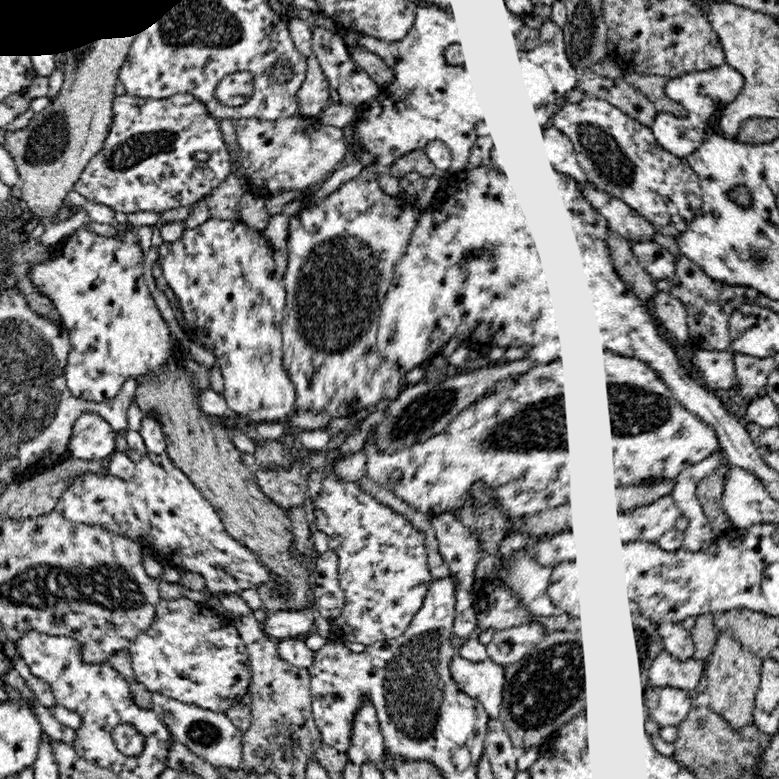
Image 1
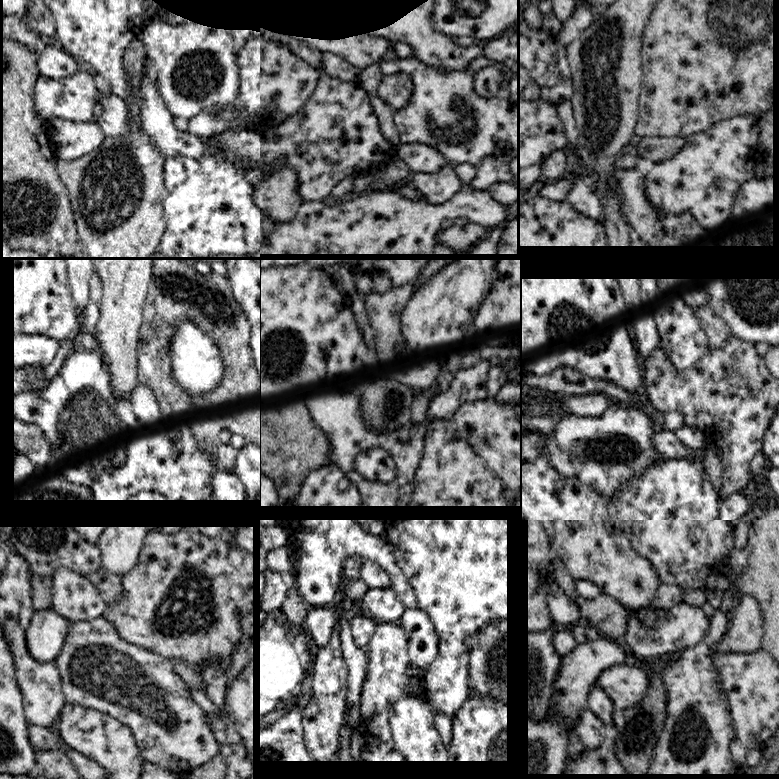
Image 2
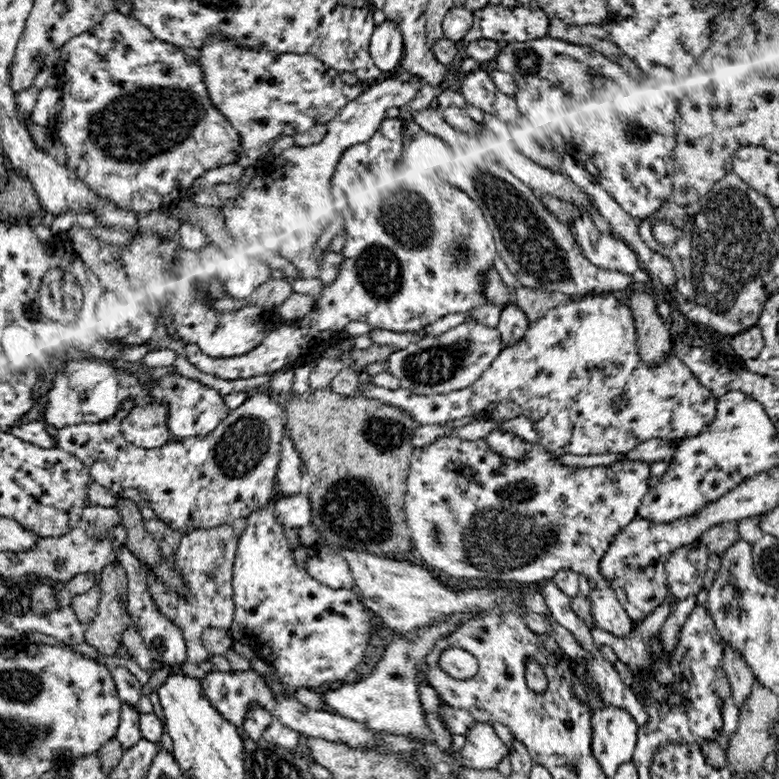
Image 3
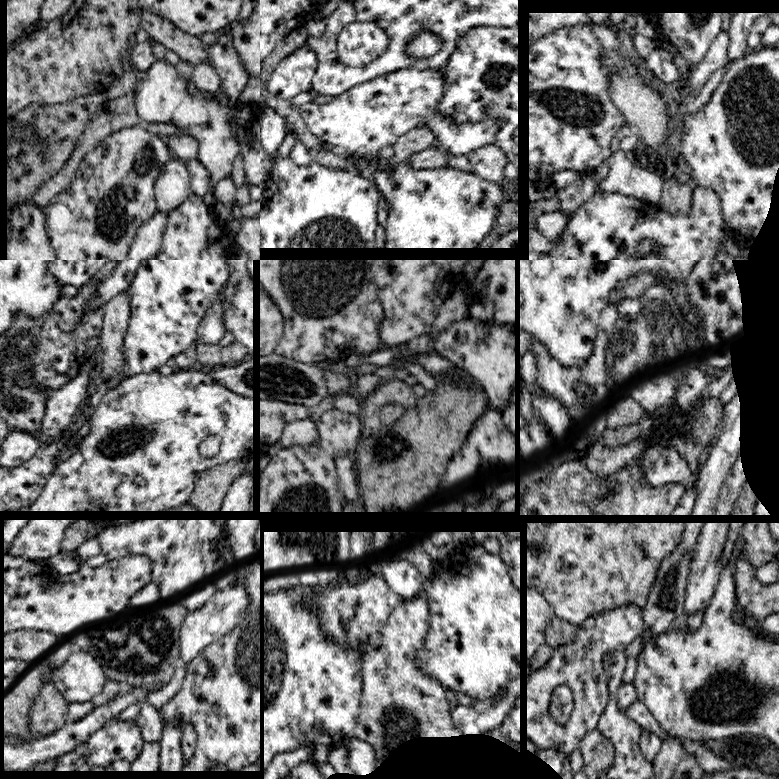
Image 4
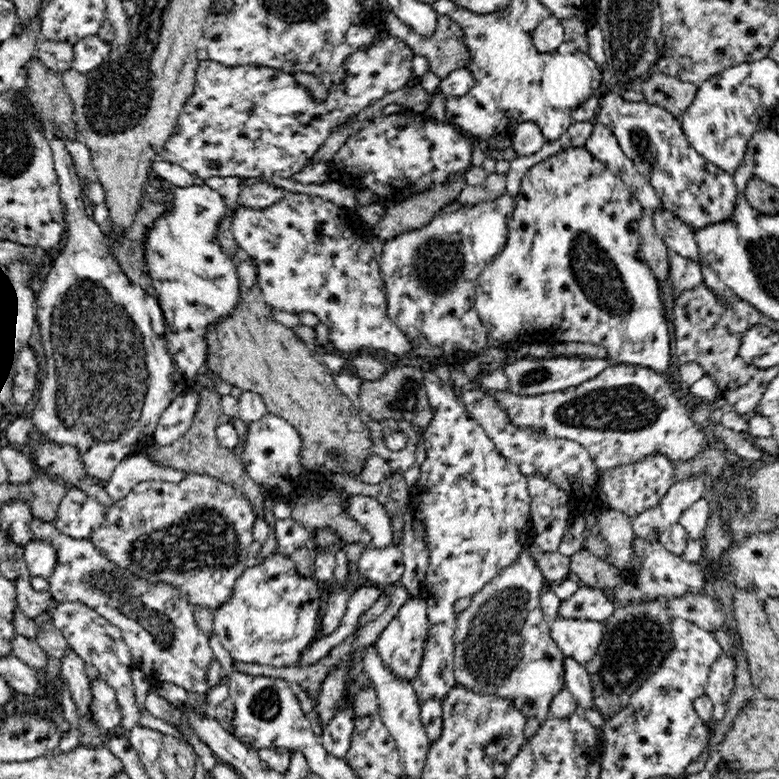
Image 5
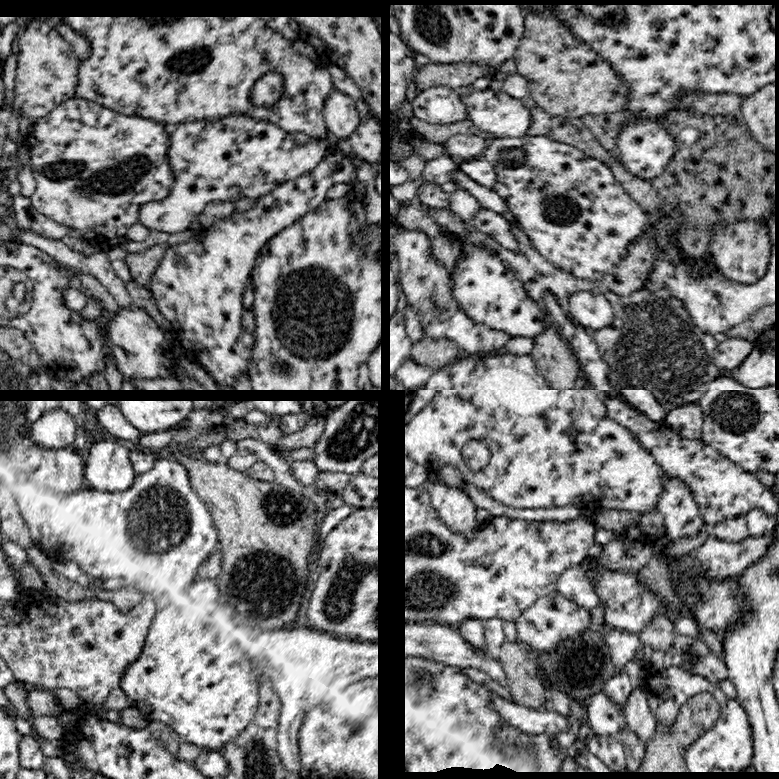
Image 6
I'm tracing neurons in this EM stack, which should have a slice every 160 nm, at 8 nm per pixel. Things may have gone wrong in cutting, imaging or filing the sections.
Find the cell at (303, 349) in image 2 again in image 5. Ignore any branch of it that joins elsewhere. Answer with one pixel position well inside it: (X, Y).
(316, 258)

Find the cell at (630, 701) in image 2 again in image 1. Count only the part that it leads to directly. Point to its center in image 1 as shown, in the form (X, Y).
(484, 680)

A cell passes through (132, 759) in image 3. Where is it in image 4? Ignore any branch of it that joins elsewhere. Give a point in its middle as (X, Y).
(628, 765)

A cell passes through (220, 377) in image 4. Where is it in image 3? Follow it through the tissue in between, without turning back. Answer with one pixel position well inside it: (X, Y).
(437, 366)

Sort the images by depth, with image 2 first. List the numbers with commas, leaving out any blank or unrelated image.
2, 5, 1, 4, 6, 3

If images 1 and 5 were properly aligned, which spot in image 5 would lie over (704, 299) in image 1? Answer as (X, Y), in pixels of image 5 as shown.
(713, 309)

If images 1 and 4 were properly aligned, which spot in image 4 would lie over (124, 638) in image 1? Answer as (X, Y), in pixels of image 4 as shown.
(545, 593)

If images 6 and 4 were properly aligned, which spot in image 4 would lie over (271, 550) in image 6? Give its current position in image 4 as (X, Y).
(392, 505)

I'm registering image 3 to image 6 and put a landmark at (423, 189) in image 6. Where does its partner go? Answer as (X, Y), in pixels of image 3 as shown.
(461, 113)

